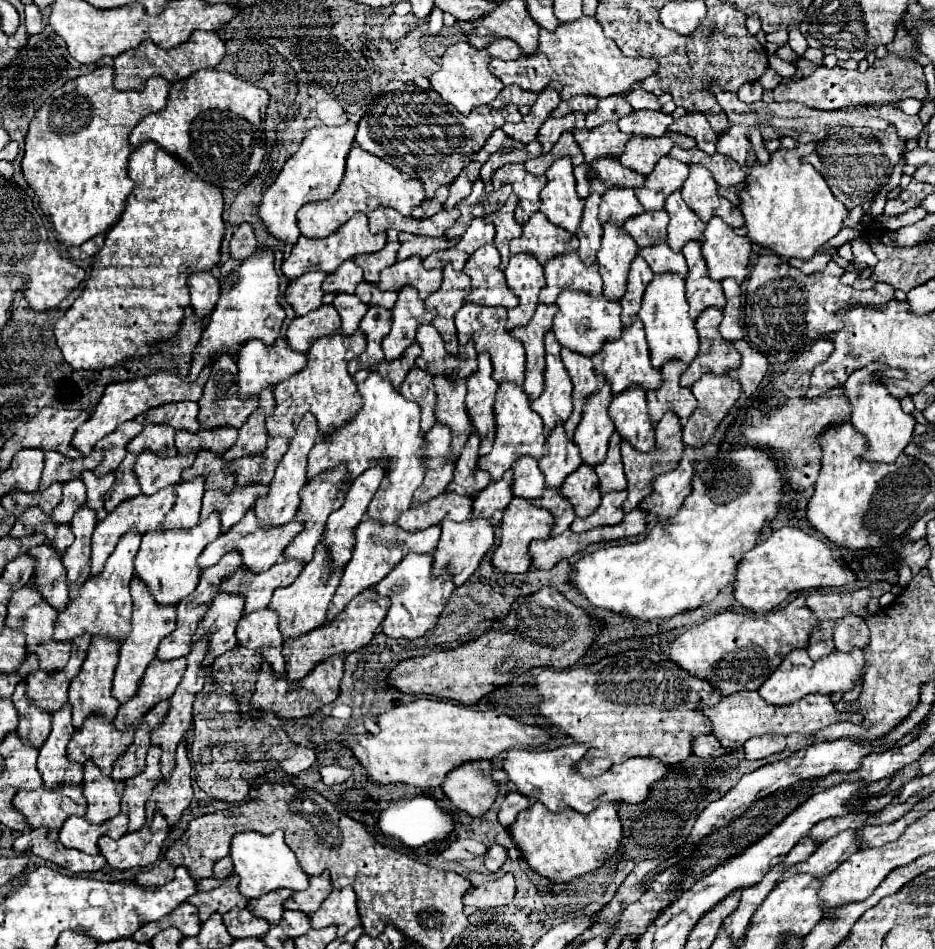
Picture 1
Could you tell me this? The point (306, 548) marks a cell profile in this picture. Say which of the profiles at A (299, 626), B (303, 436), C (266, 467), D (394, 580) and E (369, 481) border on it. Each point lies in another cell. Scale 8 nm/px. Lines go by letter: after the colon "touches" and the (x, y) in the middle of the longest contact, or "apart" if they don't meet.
A: touches (314, 549)
B: touches (300, 499)
C: apart
D: apart
E: touches (337, 508)

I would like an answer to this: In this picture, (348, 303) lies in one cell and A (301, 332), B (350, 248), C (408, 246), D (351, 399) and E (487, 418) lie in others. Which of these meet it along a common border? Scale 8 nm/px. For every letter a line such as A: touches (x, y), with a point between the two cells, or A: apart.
A: touches (338, 314)
B: apart
C: apart
D: touches (348, 334)
E: apart

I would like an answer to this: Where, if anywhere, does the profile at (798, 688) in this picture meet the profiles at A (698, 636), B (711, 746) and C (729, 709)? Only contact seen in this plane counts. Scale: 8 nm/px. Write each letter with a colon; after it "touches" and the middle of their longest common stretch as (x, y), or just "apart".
A: touches (779, 664)
B: apart
C: touches (793, 702)

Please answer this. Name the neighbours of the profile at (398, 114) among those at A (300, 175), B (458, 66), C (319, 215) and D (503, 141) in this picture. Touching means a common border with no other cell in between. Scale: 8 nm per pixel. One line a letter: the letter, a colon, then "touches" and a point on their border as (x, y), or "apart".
A: touches (356, 132)
B: touches (453, 104)
C: touches (394, 166)
D: touches (485, 142)

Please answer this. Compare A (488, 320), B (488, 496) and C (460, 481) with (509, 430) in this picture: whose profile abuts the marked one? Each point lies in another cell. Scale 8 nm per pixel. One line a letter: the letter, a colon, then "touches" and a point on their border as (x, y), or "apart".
A: touches (511, 380)
B: touches (502, 475)
C: touches (484, 469)

